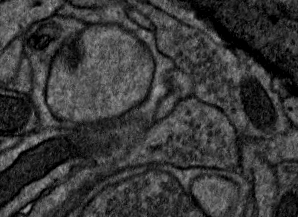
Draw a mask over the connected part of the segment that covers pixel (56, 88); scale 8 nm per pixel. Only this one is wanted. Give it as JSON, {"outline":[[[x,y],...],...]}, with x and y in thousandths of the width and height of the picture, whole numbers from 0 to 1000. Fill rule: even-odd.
{"outline":[[[299,115],[228,180],[178,263],[154,470],[205,553],[275,571],[383,544],[490,456],[513,336],[513,263],[466,180],[393,115]]]}

